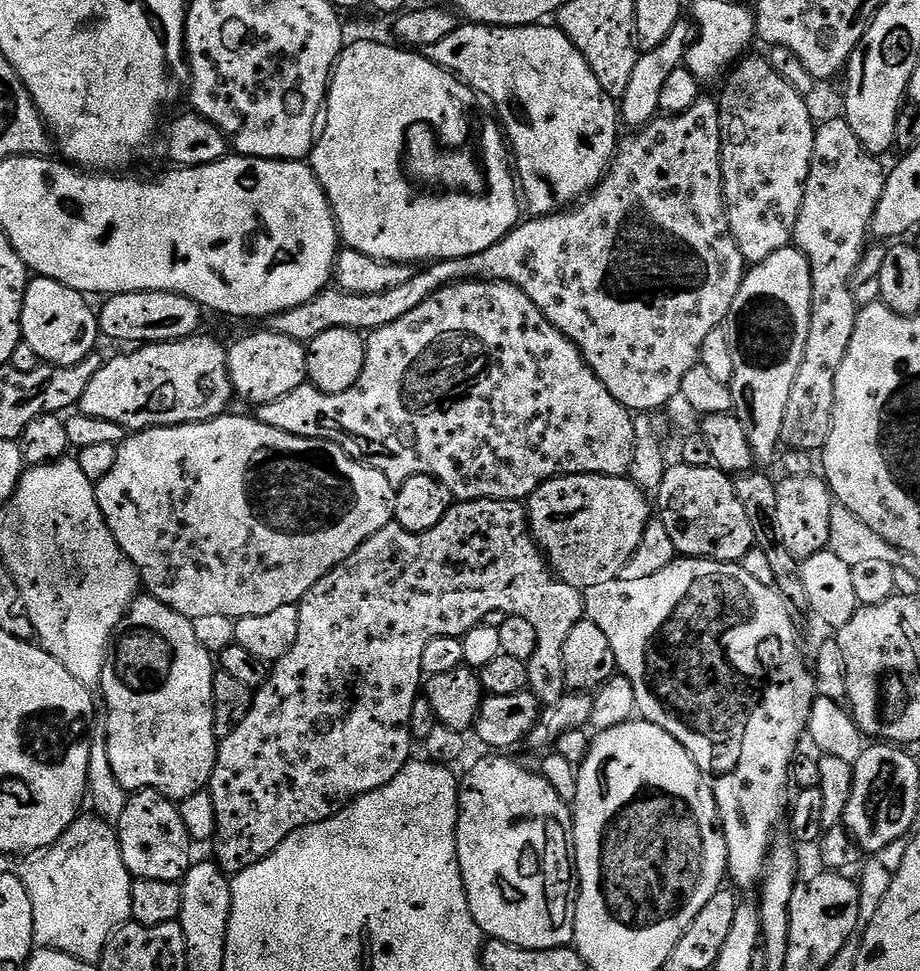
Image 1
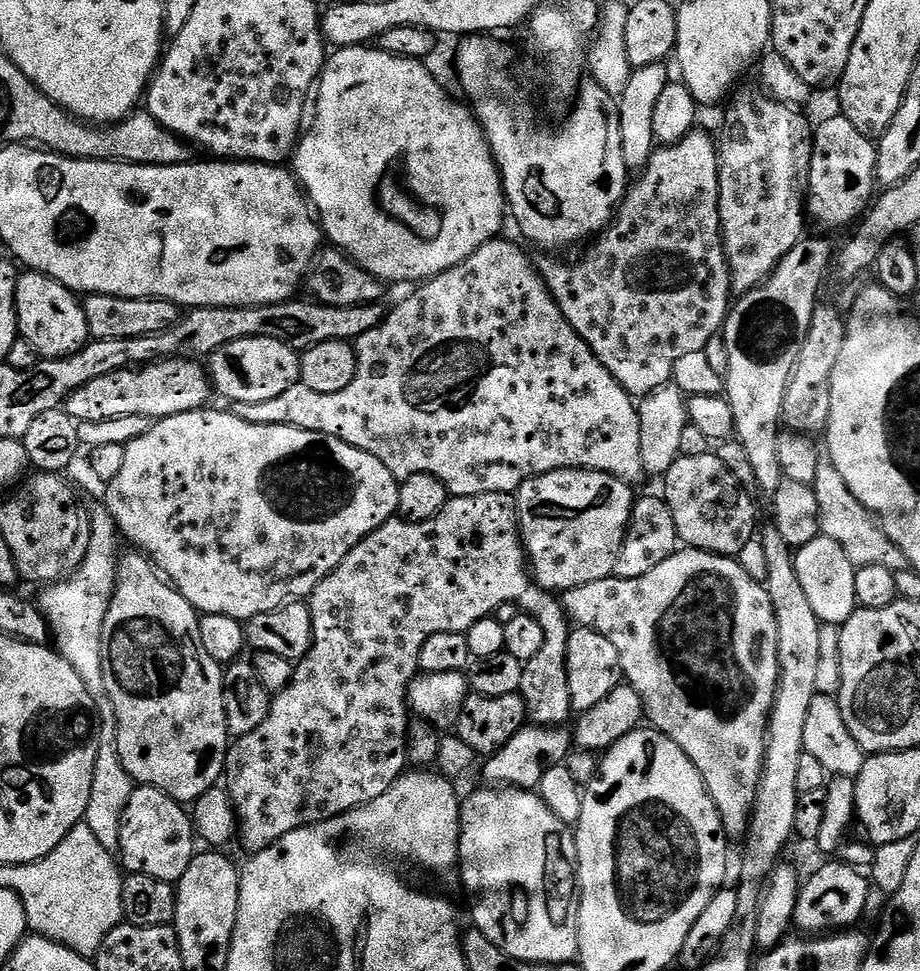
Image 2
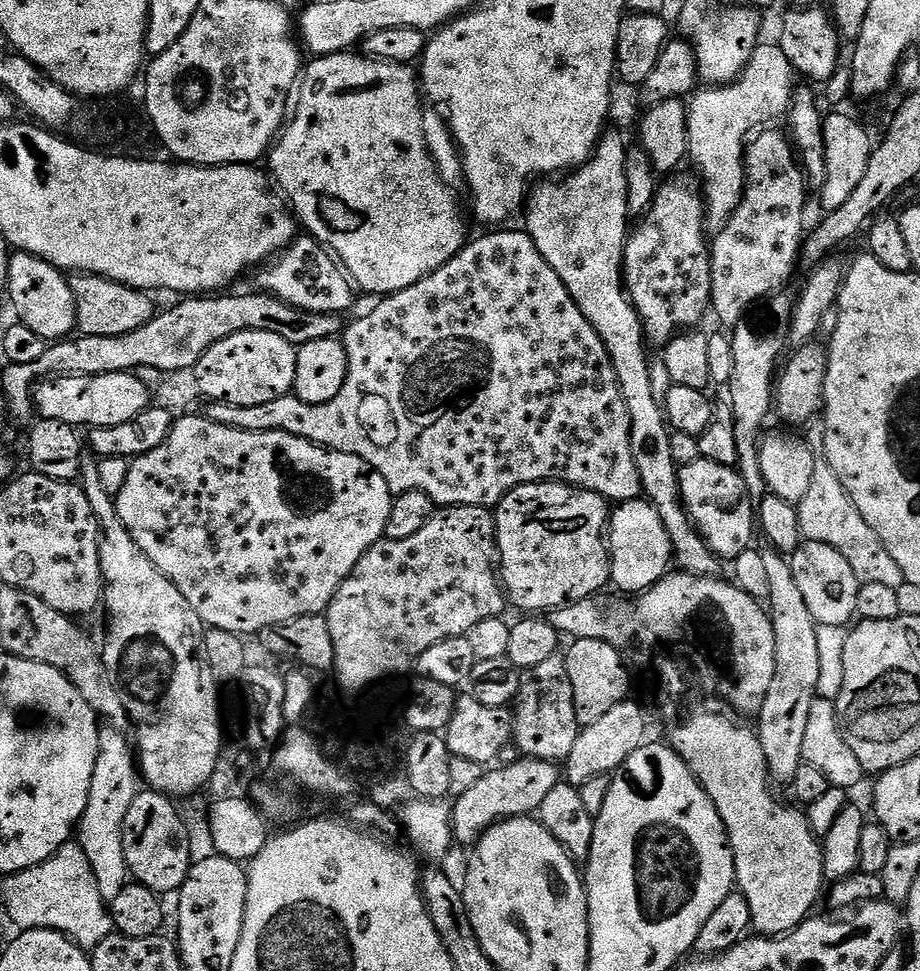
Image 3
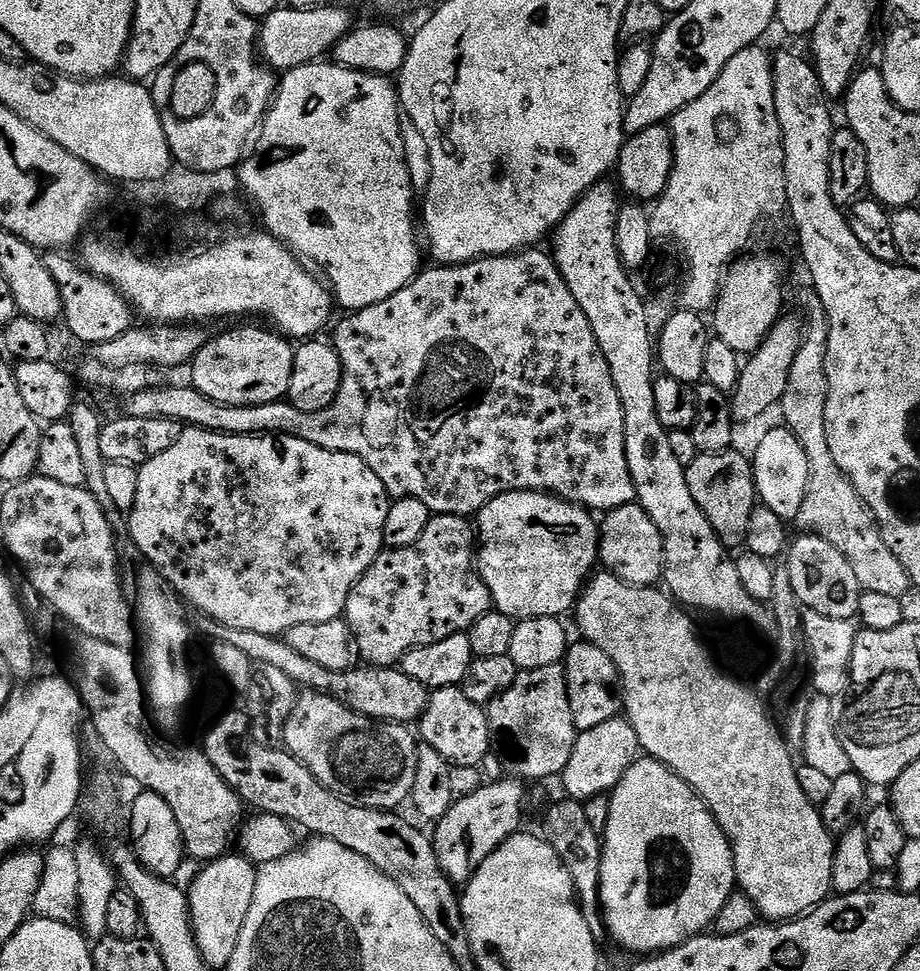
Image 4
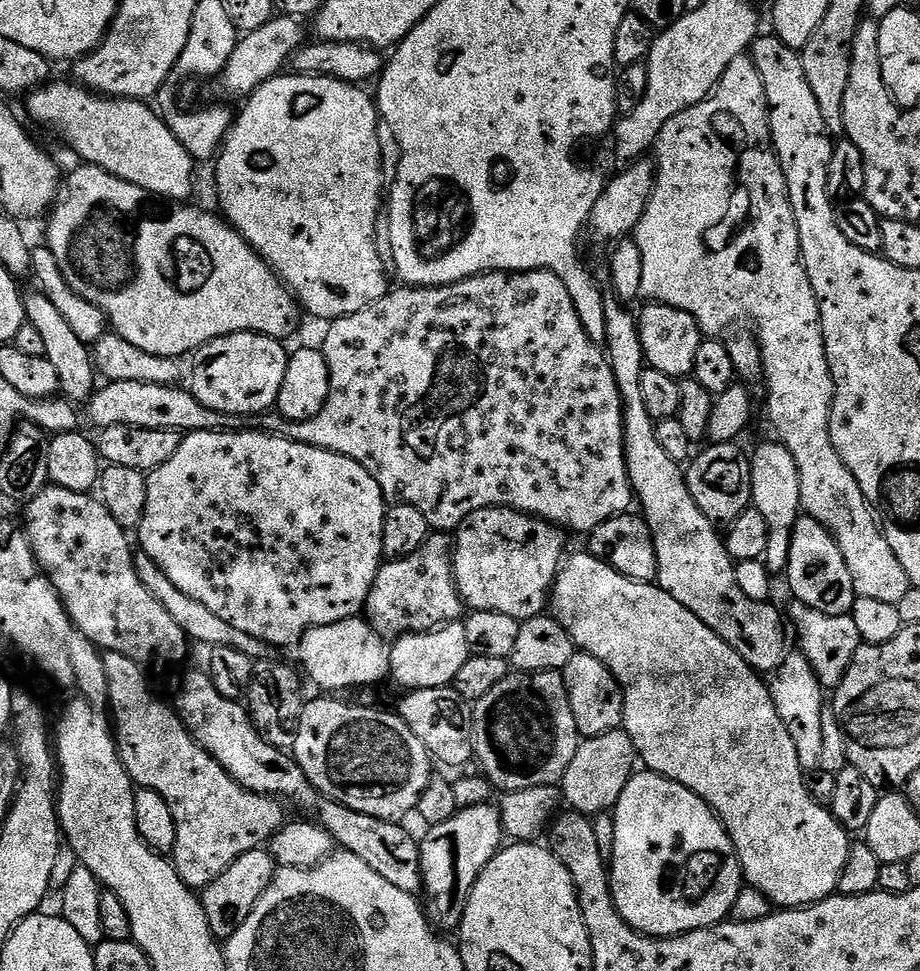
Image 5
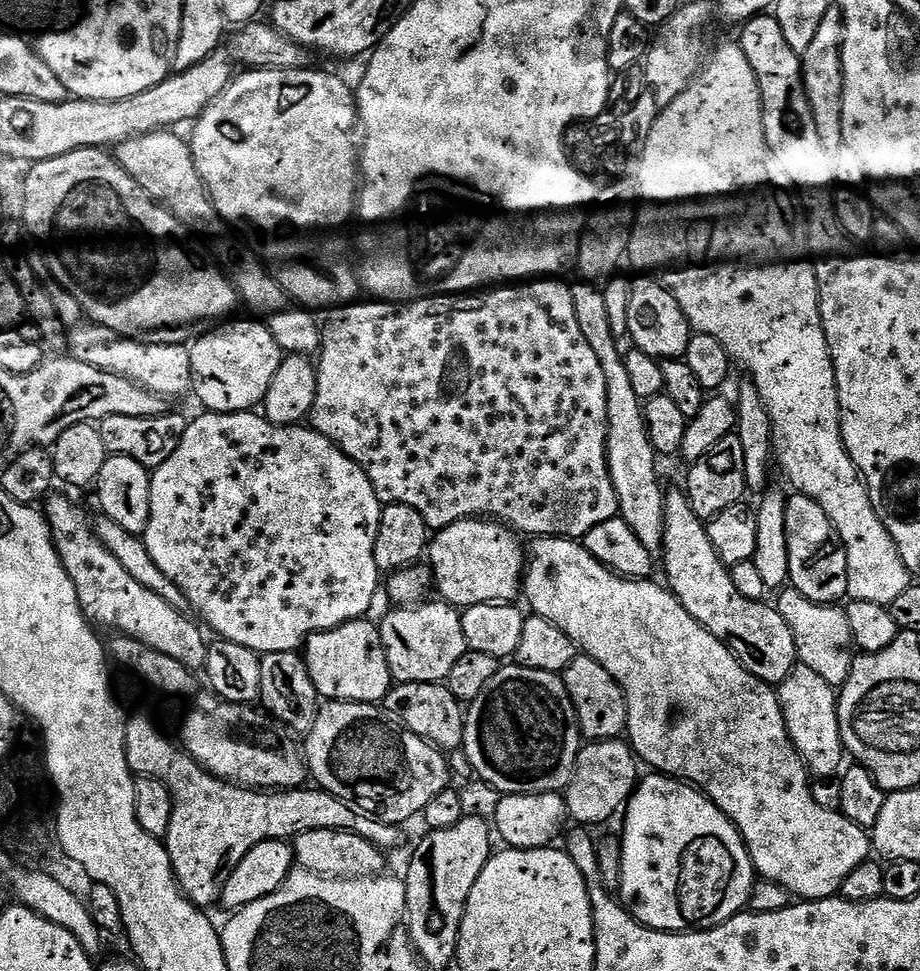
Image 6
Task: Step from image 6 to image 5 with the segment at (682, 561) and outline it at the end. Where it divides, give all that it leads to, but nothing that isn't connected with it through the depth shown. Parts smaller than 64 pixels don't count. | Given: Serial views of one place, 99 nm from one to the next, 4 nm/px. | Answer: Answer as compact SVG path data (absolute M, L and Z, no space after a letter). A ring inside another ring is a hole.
M615 298L605 299L604 305L606 306L606 338L604 339L606 355L614 370L614 378L618 382L620 400L624 404L624 457L628 463L628 477L632 483L635 499L638 501L638 508L640 504L639 511L644 521L648 523L648 529L654 538L654 550L658 558L655 583L659 584L662 590L666 590L670 598L678 598L678 602L682 602L682 606L686 606L690 614L706 622L706 626L710 626L710 630L714 630L714 634L718 634L722 642L738 650L738 654L742 654L742 658L749 666L761 674L773 674L782 666L783 660L787 658L790 651L790 645L788 645L790 636L789 633L788 636L784 633L785 617L782 612L780 617L779 610L774 606L775 603L746 598L746 594L742 594L736 577L736 564L728 553L725 537L721 533L719 536L716 533L717 525L710 518L706 518L702 510L698 510L698 502L694 502L688 489L685 469L674 458L670 458L666 450L662 450L662 442L658 442L656 433L656 421L652 419L650 410L646 410L646 402L642 402L642 374L646 361L637 317L633 313L631 316L624 309L627 307Z

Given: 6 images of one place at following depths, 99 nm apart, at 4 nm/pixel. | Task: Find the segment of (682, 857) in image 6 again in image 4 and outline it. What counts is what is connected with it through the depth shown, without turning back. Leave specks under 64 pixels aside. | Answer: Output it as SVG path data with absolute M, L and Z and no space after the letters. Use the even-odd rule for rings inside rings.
M637 758L610 793L609 822L602 835L600 906L607 935L628 952L659 954L711 929L726 898L737 891L732 847L719 822L690 787L672 769L651 758Z

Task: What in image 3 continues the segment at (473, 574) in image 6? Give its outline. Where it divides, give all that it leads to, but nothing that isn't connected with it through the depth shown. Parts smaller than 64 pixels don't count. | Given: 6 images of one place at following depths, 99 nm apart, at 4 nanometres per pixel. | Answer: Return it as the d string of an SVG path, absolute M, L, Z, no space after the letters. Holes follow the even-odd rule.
M543 480L537 484L523 484L510 490L500 503L495 505L496 518L496 554L498 557L498 575L500 583L506 593L509 605L521 608L524 614L544 614L553 608L562 608L566 604L573 604L579 600L588 600L591 596L603 593L604 587L609 587L612 579L612 561L608 559L608 545L606 543L606 529L610 519L610 504L604 497L579 486L561 484L558 480Z

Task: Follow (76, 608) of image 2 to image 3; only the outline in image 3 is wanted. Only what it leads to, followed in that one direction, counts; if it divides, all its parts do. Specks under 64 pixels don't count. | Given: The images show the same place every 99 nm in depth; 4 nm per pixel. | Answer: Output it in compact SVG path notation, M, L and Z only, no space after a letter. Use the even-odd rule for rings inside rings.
M110 724L100 729L98 759L91 779L90 798L78 825L78 843L94 870L99 893L106 902L116 898L130 878L125 864L125 851L122 849L122 830L126 813L138 791L138 768L135 757L126 754L126 740L122 732L121 727Z

